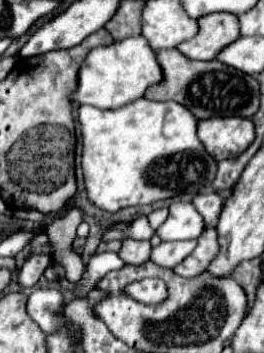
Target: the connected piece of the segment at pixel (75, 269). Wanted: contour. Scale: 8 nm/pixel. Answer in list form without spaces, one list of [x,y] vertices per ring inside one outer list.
[[[74,207],[68,211],[64,219],[58,219],[46,227],[46,235],[52,245],[52,257],[56,263],[60,263],[66,271],[66,279],[70,283],[76,283],[84,273],[82,257],[74,251],[74,239],[76,239],[76,227],[82,221],[82,209]]]

